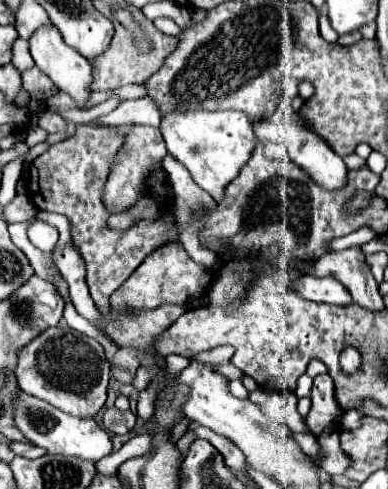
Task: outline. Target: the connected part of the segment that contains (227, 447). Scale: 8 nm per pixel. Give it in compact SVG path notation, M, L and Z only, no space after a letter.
M190 427L188 431L194 433L196 437L200 431L200 439L208 439L224 455L224 461L228 467L238 467L240 471L244 471L244 453L240 453L240 449L228 437L222 437L222 435L214 433L212 429L206 429L206 427Z

